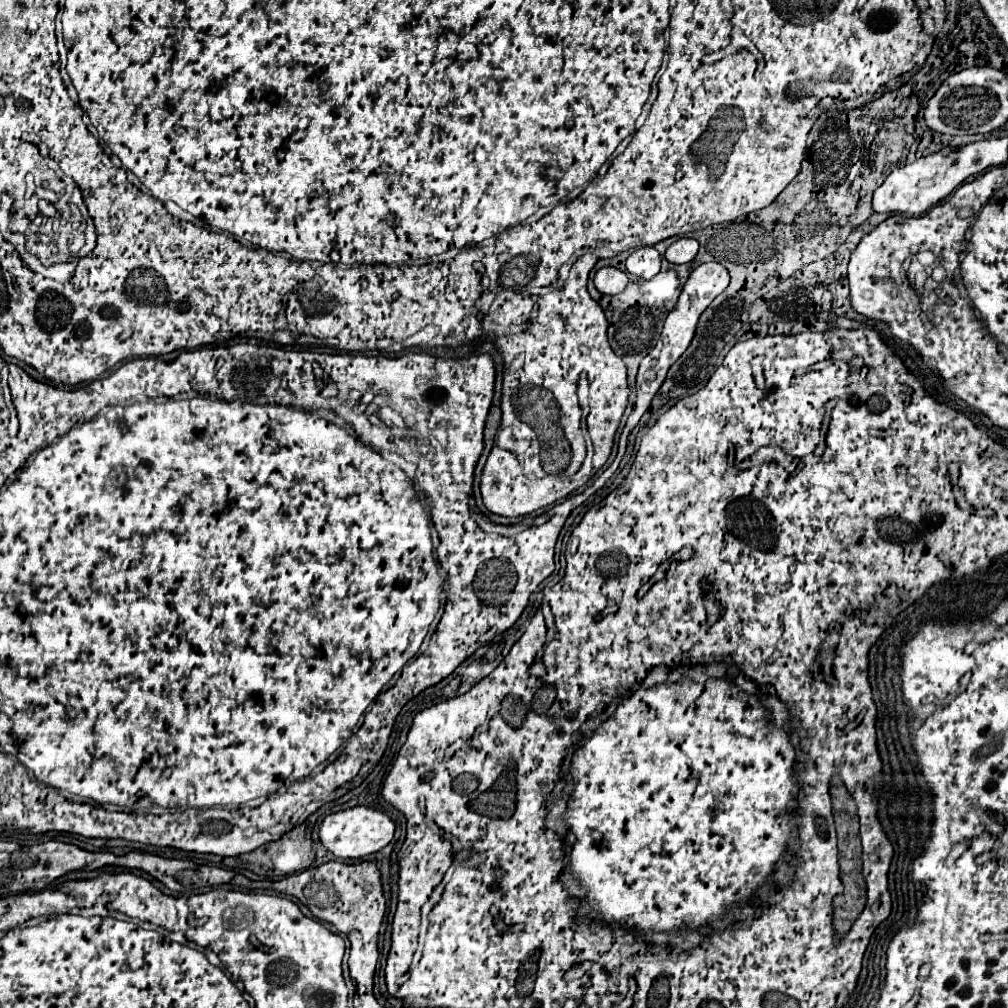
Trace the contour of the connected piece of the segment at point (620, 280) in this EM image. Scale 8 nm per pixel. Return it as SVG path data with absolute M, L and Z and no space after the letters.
M600 268L594 276L594 284L602 294L618 294L626 288L628 276L618 268Z

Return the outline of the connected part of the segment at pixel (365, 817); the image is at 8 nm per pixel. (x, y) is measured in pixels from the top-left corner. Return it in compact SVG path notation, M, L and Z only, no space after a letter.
M354 806L342 812L334 812L322 820L318 830L318 838L324 844L324 848L338 858L362 858L374 854L382 850L392 840L392 836L394 836L394 822L384 812L366 806Z

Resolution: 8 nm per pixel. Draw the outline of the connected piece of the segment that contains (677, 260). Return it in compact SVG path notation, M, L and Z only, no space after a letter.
M678 238L664 254L670 264L686 264L698 254L698 242L694 238Z

